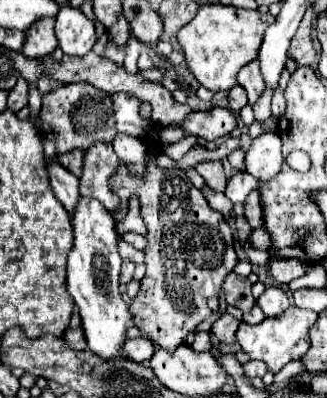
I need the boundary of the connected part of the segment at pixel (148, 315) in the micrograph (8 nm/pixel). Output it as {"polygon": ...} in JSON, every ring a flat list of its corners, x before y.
{"polygon":[[148,149,146,153,146,175,136,177,124,161,118,163,114,175,110,177,110,189,120,197,120,205,114,211,116,223,120,223,128,213,128,199,138,197,140,201,140,215,146,225,146,275,140,281,140,291,130,305,130,315,134,325,158,347,166,351,176,351,176,347,186,343,186,335,194,331,204,319,218,313,218,295,222,289,222,281,228,273,232,273,234,265,238,263,234,241,230,233,230,225,224,221,218,211,210,209,204,193,190,185,184,171,164,171,158,167,156,157,158,149]]}

